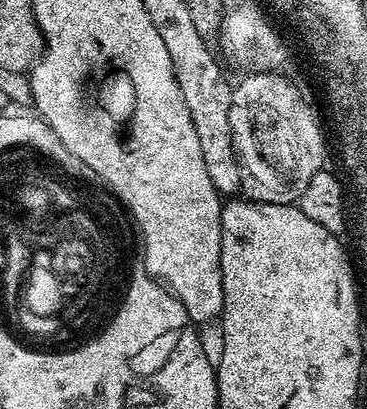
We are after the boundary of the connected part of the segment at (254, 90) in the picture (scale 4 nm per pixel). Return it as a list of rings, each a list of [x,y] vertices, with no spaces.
[[[254,70],[243,78],[239,84],[235,83],[230,89],[230,105],[228,106],[228,122],[232,122],[232,142],[234,149],[238,155],[238,161],[242,164],[242,171],[256,187],[248,192],[249,199],[259,200],[262,204],[293,204],[300,198],[300,194],[304,194],[304,186],[308,186],[308,182],[312,182],[312,174],[323,171],[326,160],[326,140],[328,142],[327,133],[324,131],[323,121],[317,116],[312,109],[306,105],[304,97],[298,93],[298,88],[290,80],[285,80],[279,73],[274,70]]]

